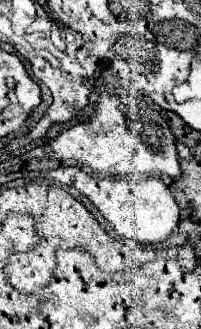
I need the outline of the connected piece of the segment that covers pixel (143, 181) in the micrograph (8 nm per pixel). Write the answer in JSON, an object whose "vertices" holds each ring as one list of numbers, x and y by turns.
{"vertices":[[60,167,56,171,46,173,48,179,54,179,62,185,70,185,82,195,86,195,92,205,104,215,104,219,114,227,114,231,126,239,140,241,144,245,154,245,166,241,180,221,180,207,176,199,170,195,168,187,158,177,122,177,122,179,96,179,86,177,86,173,78,167]]}

